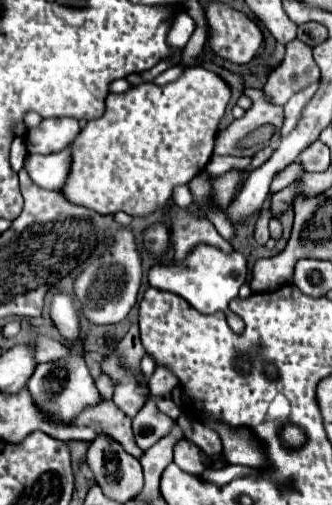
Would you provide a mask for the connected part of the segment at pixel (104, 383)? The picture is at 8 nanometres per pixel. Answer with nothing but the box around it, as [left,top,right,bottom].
[95,375,113,399]

